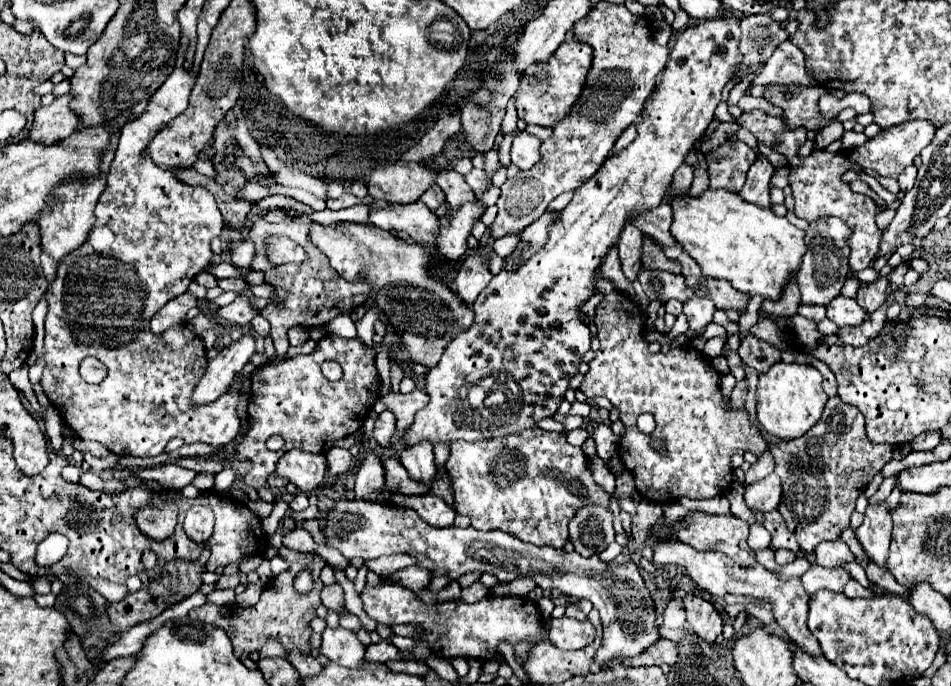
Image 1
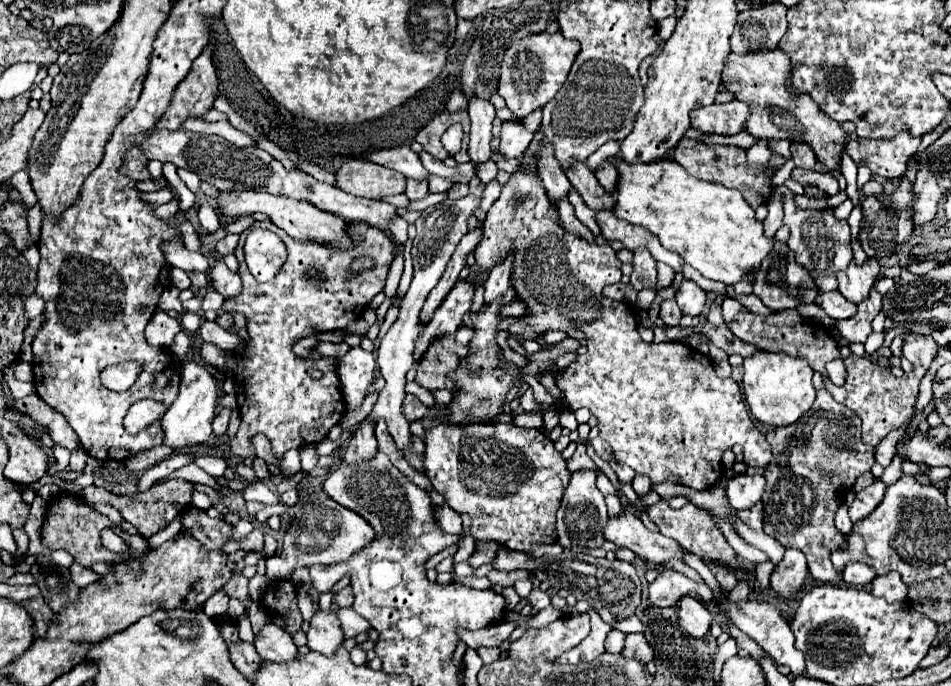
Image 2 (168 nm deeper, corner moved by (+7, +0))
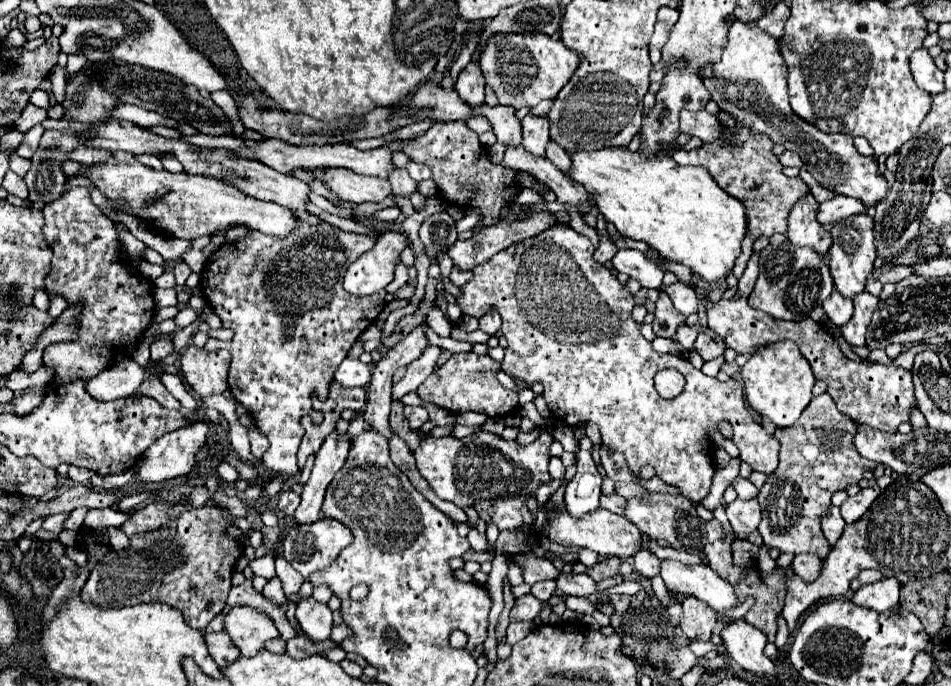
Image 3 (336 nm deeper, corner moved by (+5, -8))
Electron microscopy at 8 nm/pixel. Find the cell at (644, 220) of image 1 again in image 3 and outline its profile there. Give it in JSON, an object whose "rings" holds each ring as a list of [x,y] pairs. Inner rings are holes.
{"rings":[[[550,140],[548,146],[546,146],[546,158],[548,158],[552,164],[556,164],[556,168],[560,168],[560,170],[564,170],[564,166],[570,166],[568,154],[566,154],[554,140]]]}

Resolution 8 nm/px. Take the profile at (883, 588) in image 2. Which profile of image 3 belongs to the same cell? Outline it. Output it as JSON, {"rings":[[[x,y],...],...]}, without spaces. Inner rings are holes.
{"rings":[[[882,578],[874,584],[858,588],[852,594],[852,602],[856,602],[862,608],[884,612],[888,608],[898,606],[898,594],[900,594],[900,584],[894,578]]]}

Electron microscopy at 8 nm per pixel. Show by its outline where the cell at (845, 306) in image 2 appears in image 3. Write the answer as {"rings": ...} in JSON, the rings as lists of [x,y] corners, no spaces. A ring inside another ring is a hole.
{"rings":[[[832,292],[826,300],[824,300],[824,312],[826,316],[836,324],[842,326],[850,320],[852,316],[852,300],[844,300],[844,296],[840,296],[840,292]]]}

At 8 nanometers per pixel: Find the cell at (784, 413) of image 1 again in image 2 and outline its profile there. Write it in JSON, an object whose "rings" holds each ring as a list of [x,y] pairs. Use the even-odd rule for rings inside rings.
{"rings":[[[758,352],[744,360],[744,396],[750,406],[752,416],[768,426],[782,428],[786,424],[798,422],[814,404],[816,390],[812,386],[812,368],[802,358],[792,358],[788,354]]]}

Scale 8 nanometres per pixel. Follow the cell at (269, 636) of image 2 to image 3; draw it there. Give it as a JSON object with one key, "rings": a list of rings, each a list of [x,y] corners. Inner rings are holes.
{"rings":[[[232,606],[224,618],[226,634],[236,644],[242,656],[256,656],[262,644],[276,638],[280,632],[274,622],[252,606]]]}

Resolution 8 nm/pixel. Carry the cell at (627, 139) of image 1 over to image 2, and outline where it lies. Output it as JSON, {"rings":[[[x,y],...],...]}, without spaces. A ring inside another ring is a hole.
{"rings":[[[604,160],[598,168],[596,168],[596,178],[598,178],[598,182],[606,188],[606,192],[614,192],[614,188],[616,188],[616,166],[614,166],[614,162],[612,160]]]}

